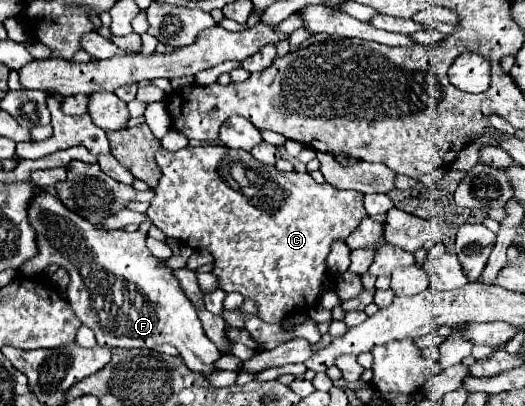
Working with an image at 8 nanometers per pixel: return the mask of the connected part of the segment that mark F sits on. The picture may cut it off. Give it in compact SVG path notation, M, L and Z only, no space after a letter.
M36 189L30 205L28 205L28 221L36 231L36 243L38 253L28 259L18 271L22 275L38 275L44 267L56 263L64 267L70 273L70 285L68 285L68 303L72 305L72 311L78 315L78 319L90 327L96 335L96 343L102 347L126 347L126 349L154 349L156 345L170 343L180 351L182 361L194 369L208 375L214 371L214 361L220 357L218 347L206 337L202 331L200 319L194 311L194 305L182 295L182 289L178 287L178 281L170 275L168 267L158 265L158 259L150 255L146 249L146 235L140 231L126 233L126 231L106 231L96 229L86 219L78 217L76 213L68 211L60 199L46 189Z

